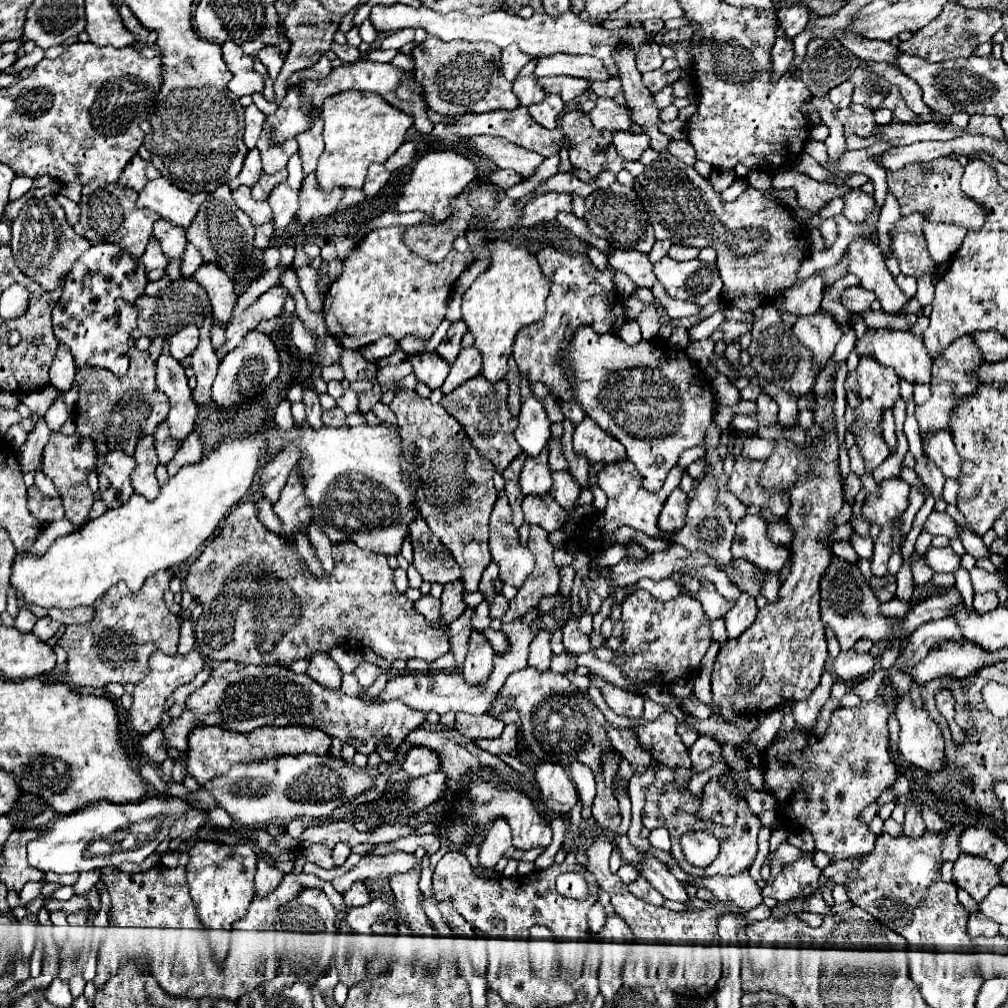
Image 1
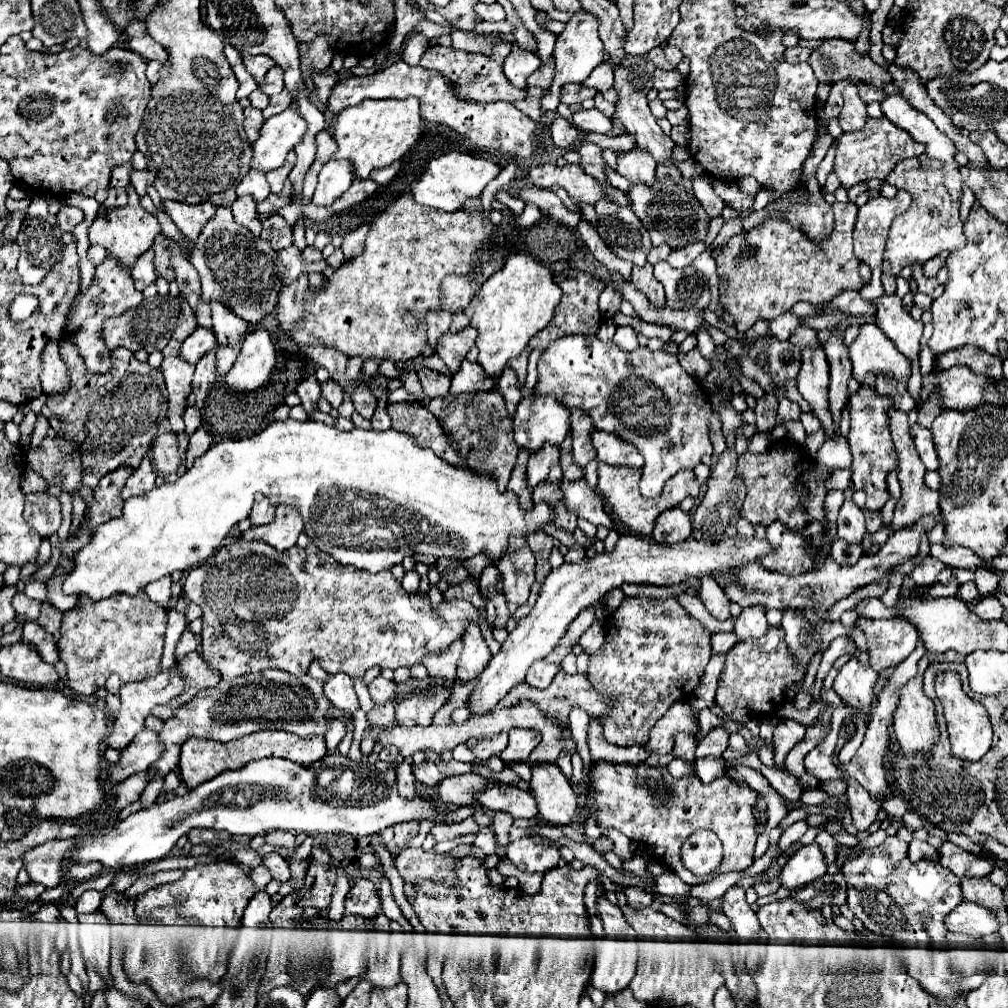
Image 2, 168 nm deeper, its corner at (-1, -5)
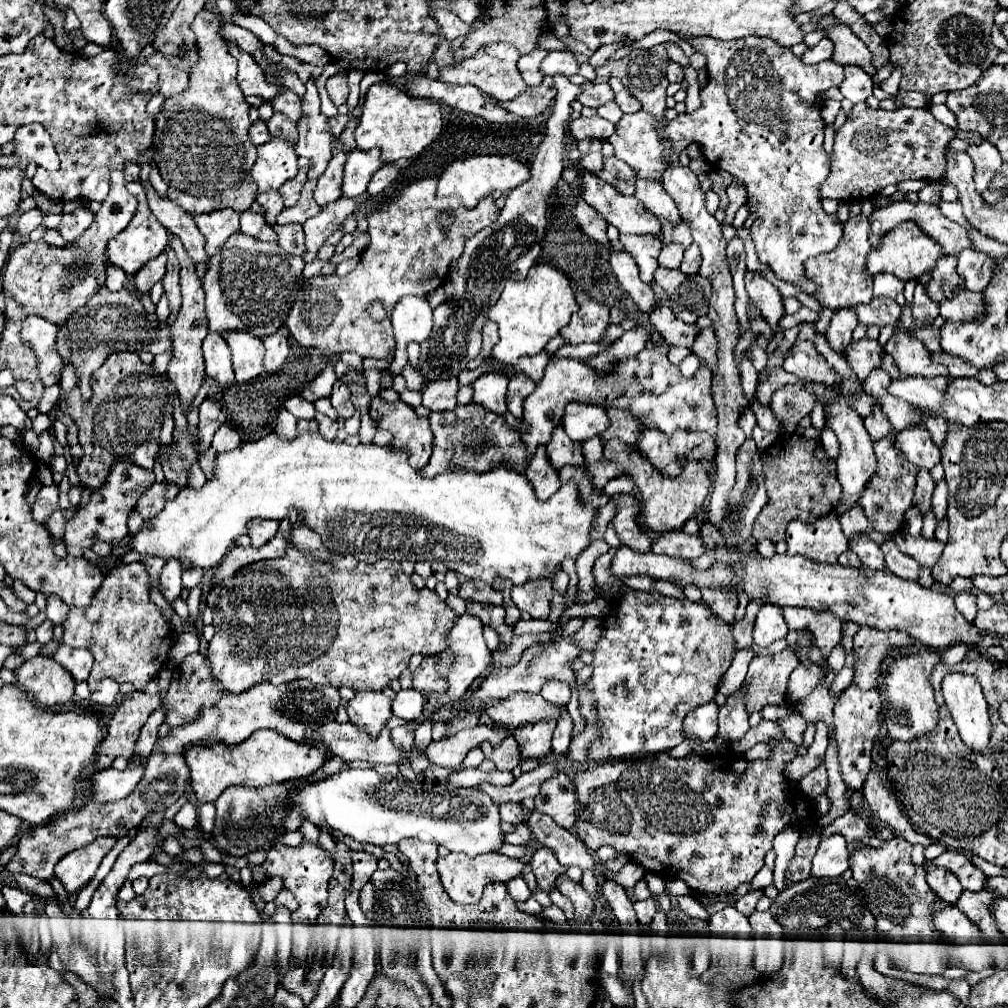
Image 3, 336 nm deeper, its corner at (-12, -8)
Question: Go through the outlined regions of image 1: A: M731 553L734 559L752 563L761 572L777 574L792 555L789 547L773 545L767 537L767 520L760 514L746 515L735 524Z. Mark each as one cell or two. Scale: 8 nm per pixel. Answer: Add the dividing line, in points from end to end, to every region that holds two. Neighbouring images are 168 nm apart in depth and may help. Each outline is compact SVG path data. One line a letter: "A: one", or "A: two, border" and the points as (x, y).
A: one

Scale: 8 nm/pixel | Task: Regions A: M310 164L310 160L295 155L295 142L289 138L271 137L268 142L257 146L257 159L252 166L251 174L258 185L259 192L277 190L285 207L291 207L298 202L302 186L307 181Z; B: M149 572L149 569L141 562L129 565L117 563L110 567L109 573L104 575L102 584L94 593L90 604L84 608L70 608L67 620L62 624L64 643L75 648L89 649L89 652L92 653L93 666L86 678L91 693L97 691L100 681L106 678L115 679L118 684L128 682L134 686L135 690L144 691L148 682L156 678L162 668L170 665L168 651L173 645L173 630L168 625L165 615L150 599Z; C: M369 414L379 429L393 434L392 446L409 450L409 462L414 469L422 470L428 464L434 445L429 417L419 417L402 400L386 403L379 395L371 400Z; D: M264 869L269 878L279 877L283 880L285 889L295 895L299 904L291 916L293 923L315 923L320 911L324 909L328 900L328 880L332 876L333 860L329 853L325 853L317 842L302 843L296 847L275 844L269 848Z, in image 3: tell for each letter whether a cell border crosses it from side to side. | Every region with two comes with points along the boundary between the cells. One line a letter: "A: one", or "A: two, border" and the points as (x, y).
A: two, border (297, 157), (295, 160), (297, 167), (295, 174), (276, 189)
B: one
C: one
D: one

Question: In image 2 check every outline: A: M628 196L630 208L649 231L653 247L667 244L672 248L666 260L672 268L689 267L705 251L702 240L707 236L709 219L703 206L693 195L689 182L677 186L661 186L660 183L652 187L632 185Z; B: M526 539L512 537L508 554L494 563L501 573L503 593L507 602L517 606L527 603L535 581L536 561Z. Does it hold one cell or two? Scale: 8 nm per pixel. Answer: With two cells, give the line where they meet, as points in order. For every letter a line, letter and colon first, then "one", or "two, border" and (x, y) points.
A: two, border (701, 241), (694, 240), (681, 247), (672, 249)
B: one

